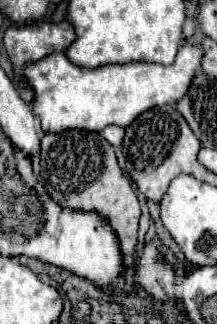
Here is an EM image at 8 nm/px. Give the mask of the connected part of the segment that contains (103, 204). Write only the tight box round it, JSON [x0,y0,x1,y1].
[40,129,140,267]

